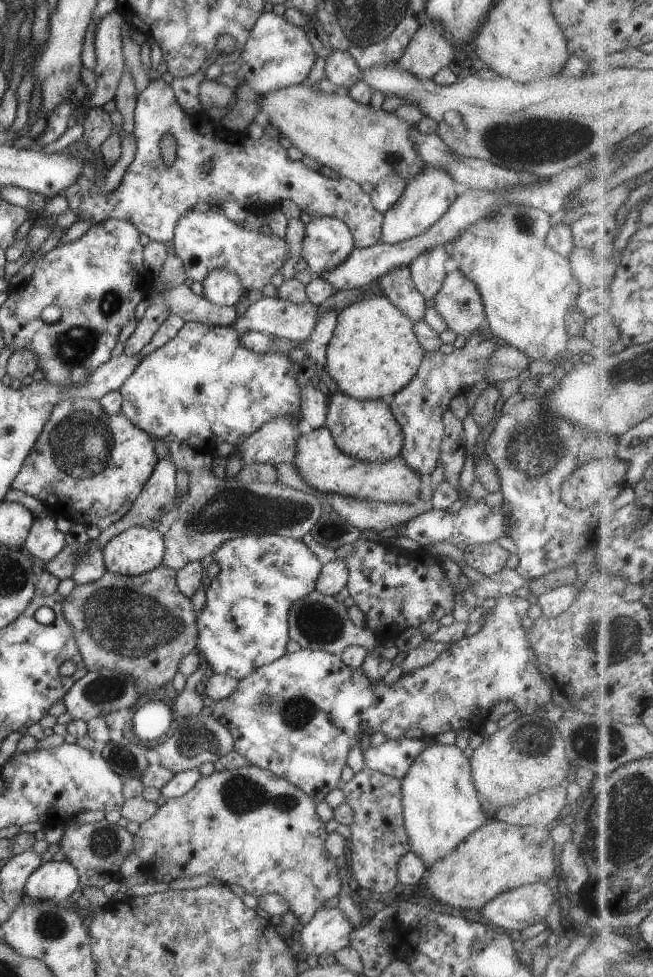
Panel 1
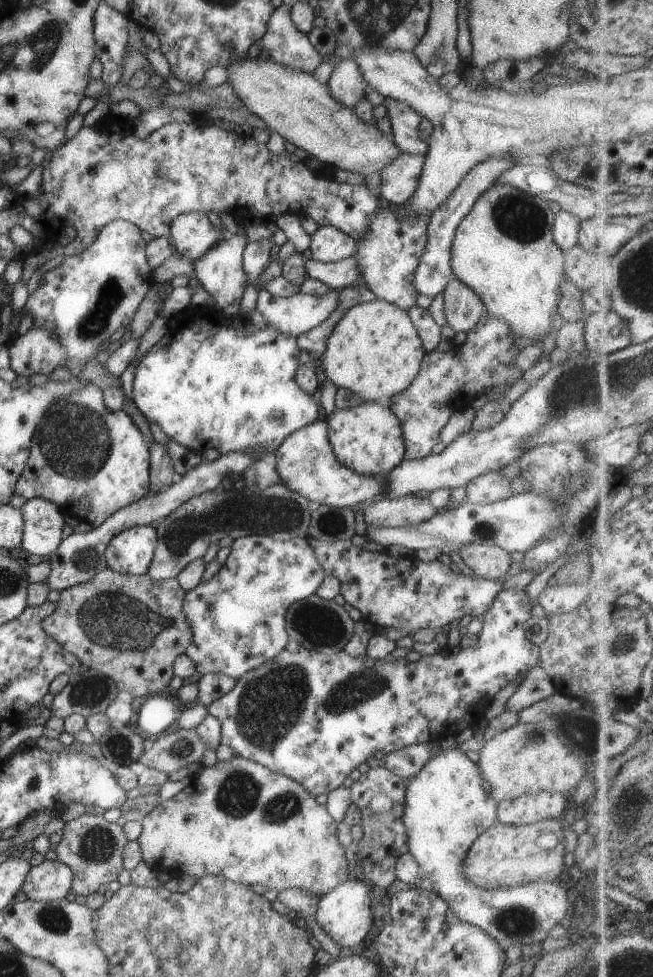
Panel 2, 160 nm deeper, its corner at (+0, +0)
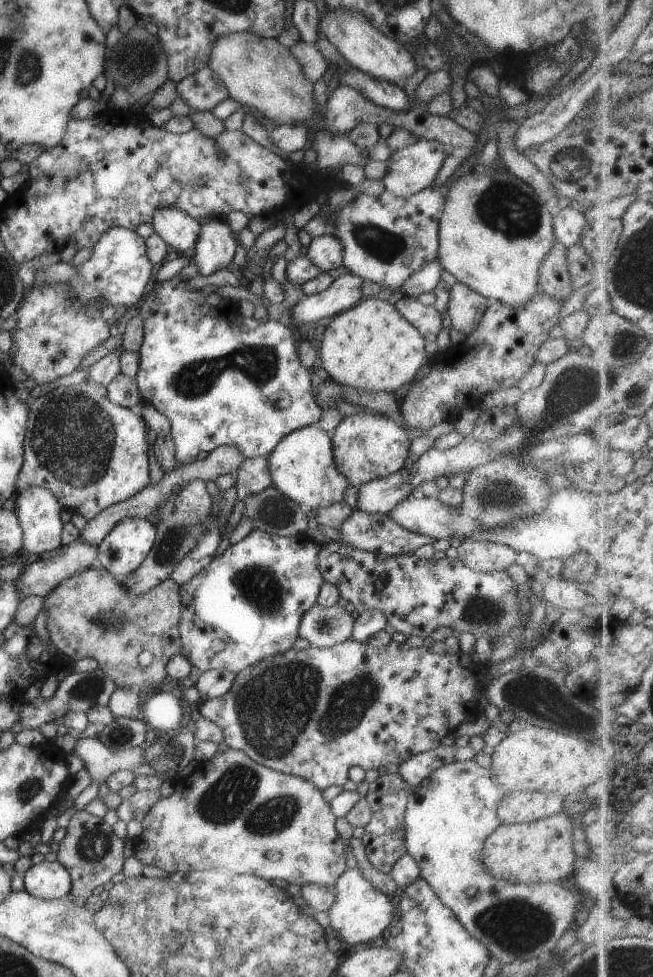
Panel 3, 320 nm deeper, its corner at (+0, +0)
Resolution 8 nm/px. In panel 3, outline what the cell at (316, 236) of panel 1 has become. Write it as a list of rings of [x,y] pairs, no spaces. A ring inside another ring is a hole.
[[[333,235],[311,239],[306,257],[321,271],[337,272],[342,269],[342,244]]]

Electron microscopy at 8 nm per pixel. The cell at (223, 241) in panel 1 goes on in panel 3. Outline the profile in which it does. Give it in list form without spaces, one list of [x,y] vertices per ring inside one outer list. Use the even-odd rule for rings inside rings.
[[[164,206],[151,211],[153,231],[167,246],[177,252],[189,251],[194,247],[200,224],[192,216],[177,207]]]

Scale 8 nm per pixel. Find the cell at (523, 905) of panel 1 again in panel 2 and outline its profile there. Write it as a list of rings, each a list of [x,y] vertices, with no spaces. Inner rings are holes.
[[[457,746],[454,749],[443,749],[431,757],[410,779],[404,797],[402,821],[406,830],[408,853],[418,864],[420,878],[425,878],[431,884],[433,892],[447,903],[448,909],[462,923],[481,928],[502,947],[521,948],[527,944],[541,944],[546,941],[551,928],[565,916],[569,900],[577,894],[575,886],[565,886],[558,881],[551,883],[535,881],[514,887],[482,889],[467,880],[462,873],[464,856],[471,843],[487,827],[496,823],[496,802],[490,797],[489,790],[485,791],[478,766]]]

